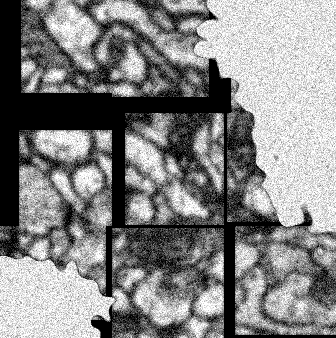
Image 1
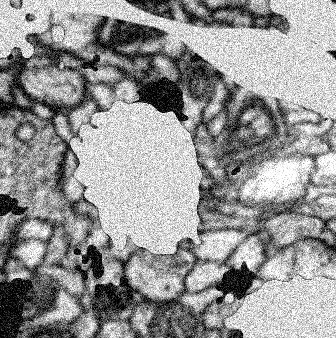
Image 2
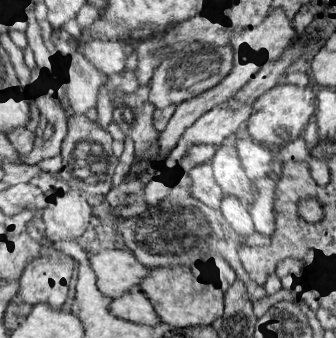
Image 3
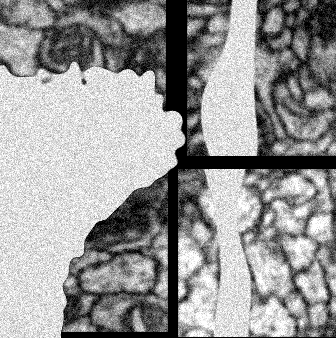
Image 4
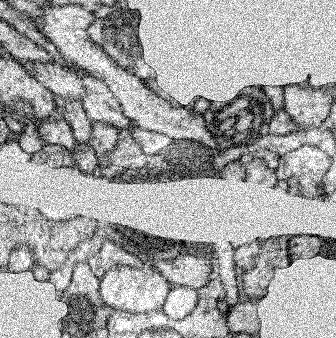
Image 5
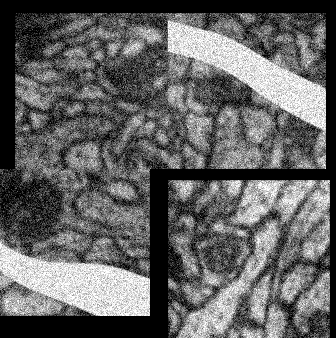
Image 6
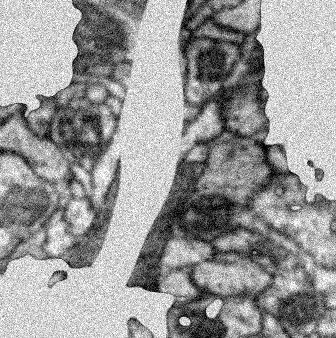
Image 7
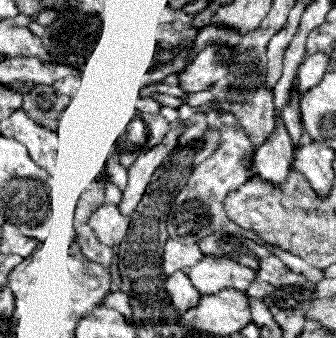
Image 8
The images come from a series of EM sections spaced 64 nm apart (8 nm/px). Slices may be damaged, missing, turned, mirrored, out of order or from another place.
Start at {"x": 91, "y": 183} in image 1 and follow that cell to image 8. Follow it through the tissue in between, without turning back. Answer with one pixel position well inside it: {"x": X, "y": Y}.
{"x": 316, "y": 163}

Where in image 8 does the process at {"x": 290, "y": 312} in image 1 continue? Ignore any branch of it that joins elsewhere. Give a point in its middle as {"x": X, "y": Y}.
{"x": 104, "y": 325}

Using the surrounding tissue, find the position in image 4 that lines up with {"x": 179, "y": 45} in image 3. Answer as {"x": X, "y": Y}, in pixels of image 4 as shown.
{"x": 78, "y": 23}

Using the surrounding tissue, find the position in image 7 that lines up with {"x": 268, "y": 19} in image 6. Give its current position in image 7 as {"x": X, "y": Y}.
{"x": 55, "y": 162}

